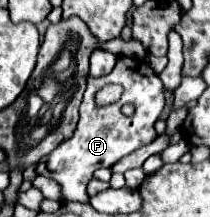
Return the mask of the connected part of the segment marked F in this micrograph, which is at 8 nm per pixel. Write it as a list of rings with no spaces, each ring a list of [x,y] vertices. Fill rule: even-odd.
[[[119,55],[115,69],[107,77],[99,77],[99,79],[87,77],[87,89],[83,93],[83,101],[79,107],[81,119],[79,119],[77,131],[73,133],[71,139],[67,139],[67,143],[59,145],[45,159],[45,175],[55,179],[63,187],[65,201],[89,201],[85,189],[95,169],[113,167],[119,159],[151,143],[157,137],[153,123],[157,121],[163,109],[163,103],[165,103],[163,91],[165,91],[163,83],[159,81],[159,77],[151,71],[151,67],[145,61],[139,61],[135,57],[125,57],[125,55]],[[107,83],[119,83],[123,87],[123,95],[117,103],[109,107],[97,107],[93,103],[93,93]],[[125,103],[135,105],[133,117],[123,117],[121,105]]]

